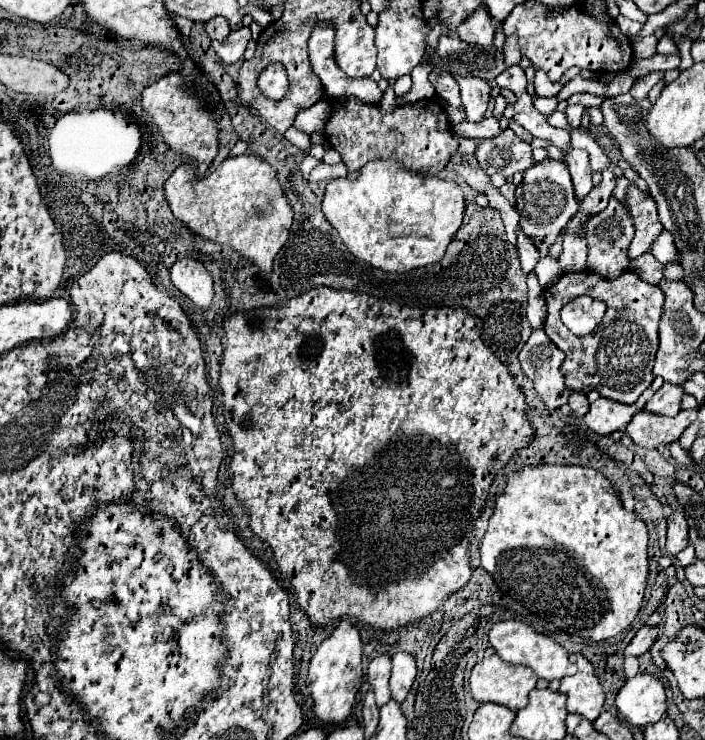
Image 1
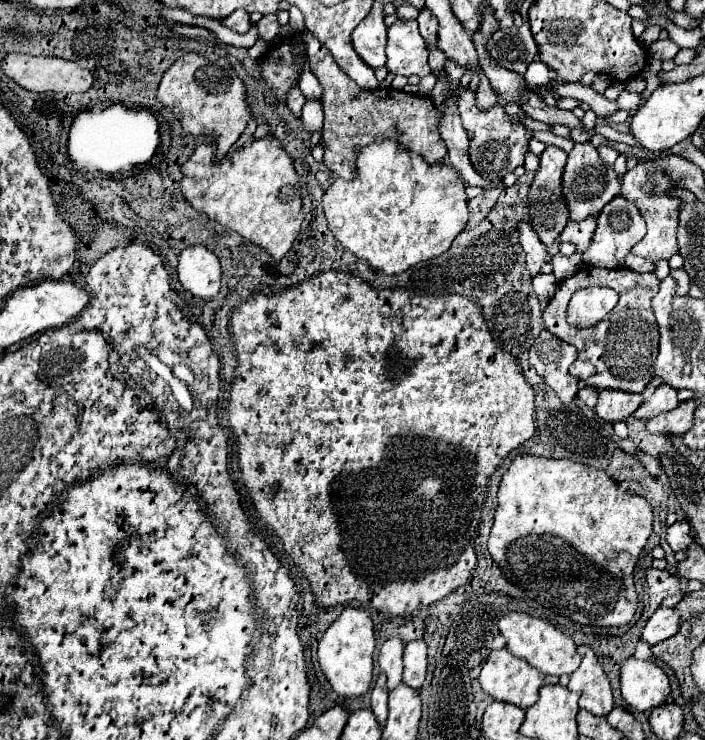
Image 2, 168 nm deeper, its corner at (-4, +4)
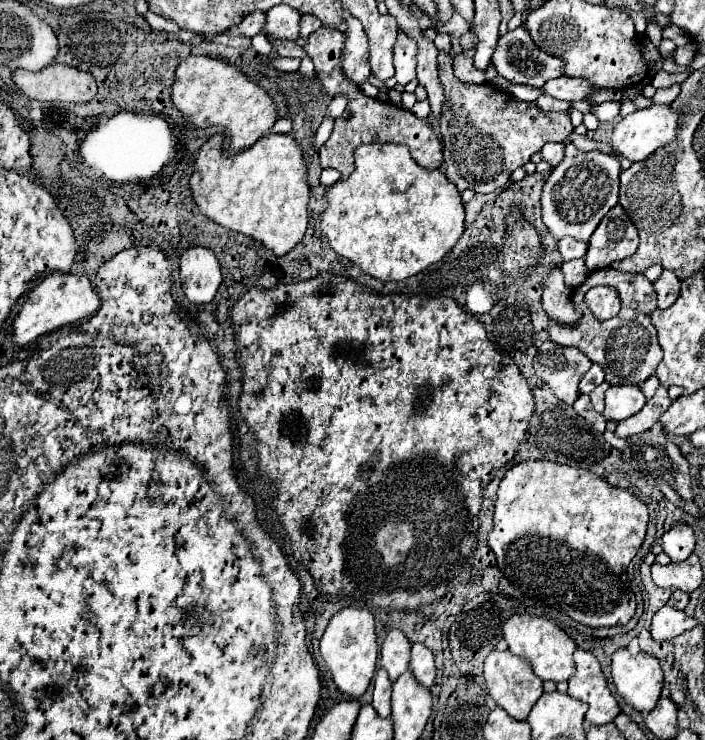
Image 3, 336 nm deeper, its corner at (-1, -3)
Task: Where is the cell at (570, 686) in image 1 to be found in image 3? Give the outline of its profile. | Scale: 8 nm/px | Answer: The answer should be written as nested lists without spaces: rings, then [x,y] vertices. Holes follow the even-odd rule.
[[[576,650],[574,666],[576,672],[568,680],[568,694],[590,706],[586,712],[586,720],[590,720],[592,724],[612,722],[620,714],[620,704],[608,690],[596,656],[584,650]]]

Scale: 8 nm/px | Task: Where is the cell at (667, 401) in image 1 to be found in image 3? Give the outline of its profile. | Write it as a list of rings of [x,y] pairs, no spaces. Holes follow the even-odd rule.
[[[660,386],[656,390],[656,394],[644,404],[644,408],[638,414],[618,422],[618,428],[616,428],[614,434],[618,438],[628,438],[632,434],[640,434],[640,432],[650,430],[658,422],[658,418],[670,408],[670,404],[672,404],[672,400],[668,396],[668,388]]]

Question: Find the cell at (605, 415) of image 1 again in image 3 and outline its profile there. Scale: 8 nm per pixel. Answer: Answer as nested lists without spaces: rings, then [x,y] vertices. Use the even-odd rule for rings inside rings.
[[[612,386],[606,392],[604,416],[608,420],[624,420],[634,416],[646,404],[646,396],[638,386]]]

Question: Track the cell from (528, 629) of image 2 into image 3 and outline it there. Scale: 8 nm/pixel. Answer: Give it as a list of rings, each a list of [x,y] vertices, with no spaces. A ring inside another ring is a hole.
[[[514,614],[514,616],[510,616],[506,620],[506,624],[504,624],[502,630],[504,630],[504,640],[508,642],[510,652],[516,654],[516,656],[524,656],[532,664],[534,674],[538,678],[542,678],[542,680],[554,680],[554,682],[570,680],[570,676],[574,674],[572,654],[576,650],[576,644],[552,620],[548,620],[546,616]]]

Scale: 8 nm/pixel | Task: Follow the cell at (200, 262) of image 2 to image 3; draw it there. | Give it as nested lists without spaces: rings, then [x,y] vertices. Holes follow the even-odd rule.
[[[188,248],[180,258],[180,280],[184,294],[190,302],[212,302],[218,286],[222,284],[218,258],[210,248]]]

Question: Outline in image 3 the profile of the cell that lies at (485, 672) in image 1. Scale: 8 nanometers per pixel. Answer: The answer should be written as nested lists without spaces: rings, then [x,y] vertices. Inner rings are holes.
[[[494,650],[484,664],[484,678],[486,678],[486,688],[490,698],[508,712],[508,716],[516,718],[516,720],[526,720],[532,706],[536,704],[536,700],[540,698],[542,690],[542,680],[532,672],[532,666],[528,664],[528,660],[514,656],[510,650],[498,652]]]

